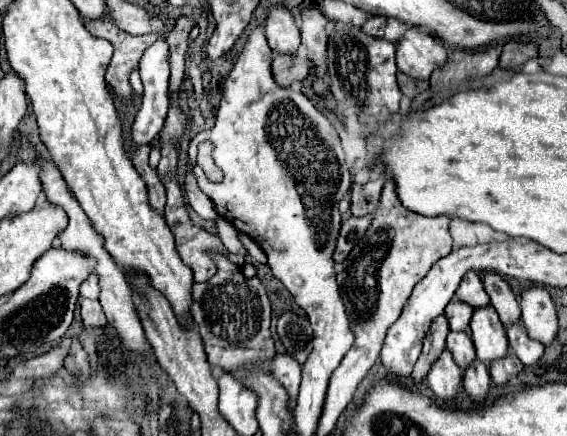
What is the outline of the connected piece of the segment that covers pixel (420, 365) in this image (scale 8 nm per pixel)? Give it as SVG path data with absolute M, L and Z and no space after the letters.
M441 314L441 316L437 316L437 318L431 322L429 332L425 334L423 352L421 352L417 364L415 364L413 372L411 372L411 380L413 380L415 384L421 384L421 382L427 378L433 362L435 362L435 360L439 358L439 354L445 350L445 338L447 338L447 334L449 334L449 324L447 324L447 318Z

